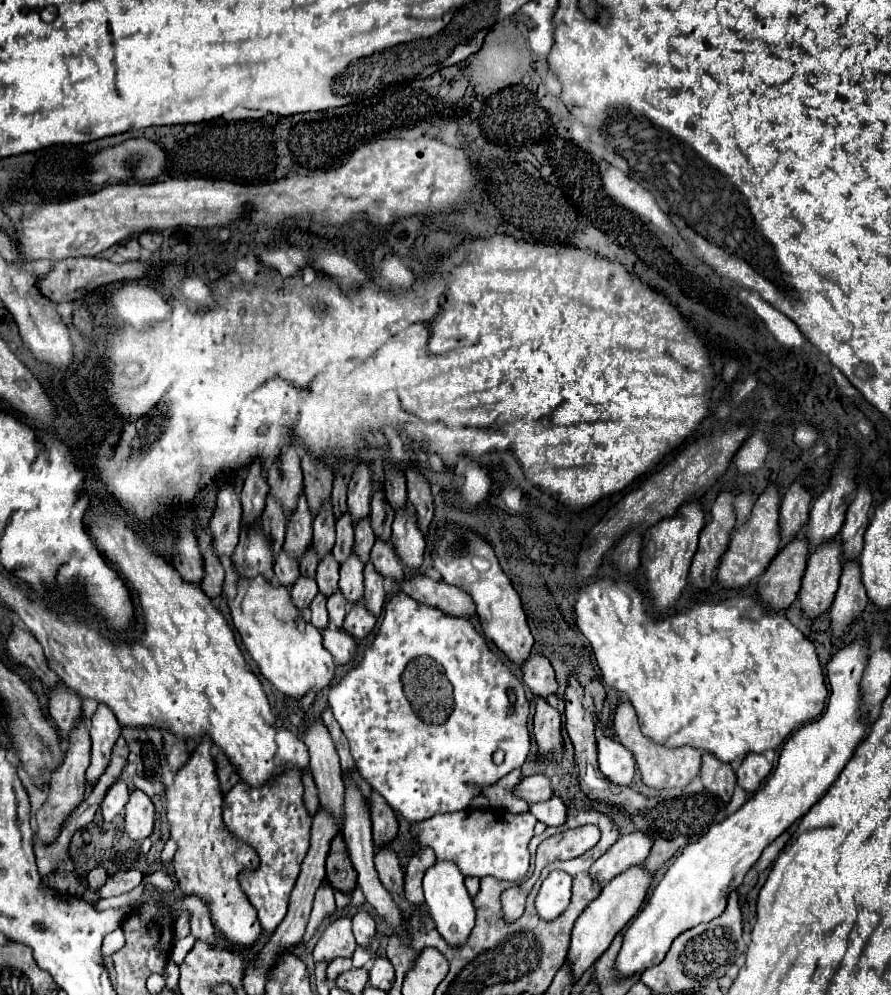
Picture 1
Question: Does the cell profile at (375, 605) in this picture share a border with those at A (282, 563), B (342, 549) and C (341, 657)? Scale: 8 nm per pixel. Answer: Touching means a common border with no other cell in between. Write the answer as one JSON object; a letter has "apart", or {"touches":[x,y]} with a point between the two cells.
{"A":"apart","B":"apart","C":"apart"}

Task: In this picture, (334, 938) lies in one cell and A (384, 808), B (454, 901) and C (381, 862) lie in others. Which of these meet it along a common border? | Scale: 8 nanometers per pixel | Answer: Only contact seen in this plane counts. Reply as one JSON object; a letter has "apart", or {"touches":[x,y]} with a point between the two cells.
{"A":"apart","B":"apart","C":"apart"}

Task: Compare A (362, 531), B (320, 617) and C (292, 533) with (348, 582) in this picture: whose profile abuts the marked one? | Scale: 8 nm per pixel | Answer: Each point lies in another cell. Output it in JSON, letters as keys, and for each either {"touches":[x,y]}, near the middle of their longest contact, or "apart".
{"A":{"touches":[359,558]},"B":"apart","C":"apart"}

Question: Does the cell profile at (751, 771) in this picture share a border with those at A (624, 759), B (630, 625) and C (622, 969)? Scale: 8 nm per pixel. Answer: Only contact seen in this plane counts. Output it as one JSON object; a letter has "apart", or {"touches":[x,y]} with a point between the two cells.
{"A":"apart","B":{"touches":[747,755]},"C":{"touches":[762,783]}}

